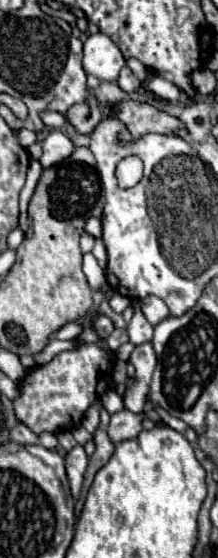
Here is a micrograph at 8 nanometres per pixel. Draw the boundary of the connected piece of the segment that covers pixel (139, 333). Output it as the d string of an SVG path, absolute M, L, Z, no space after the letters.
M133 302L131 308L133 308L133 318L127 324L127 334L129 334L129 340L137 346L137 344L149 342L153 338L153 326L145 320L141 306L137 302Z

